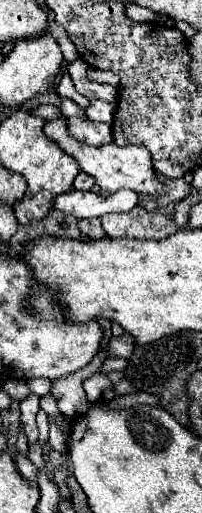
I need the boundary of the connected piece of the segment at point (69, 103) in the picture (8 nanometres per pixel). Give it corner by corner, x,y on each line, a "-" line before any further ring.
62,97
61,113
63,117
73,117
73,115
79,115
79,117
85,117
85,113
81,111
81,107
75,103
75,101

